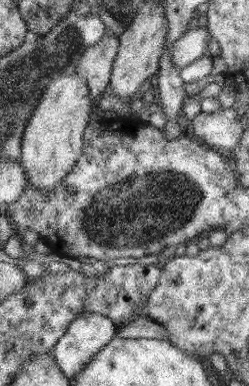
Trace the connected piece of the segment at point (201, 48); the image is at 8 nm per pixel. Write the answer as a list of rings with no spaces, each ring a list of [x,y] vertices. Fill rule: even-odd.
[[[202,22],[196,30],[187,30],[176,42],[171,51],[174,66],[185,67],[192,61],[204,57],[208,53],[208,40],[212,37],[205,22]]]

